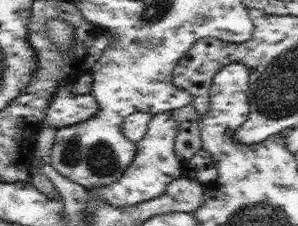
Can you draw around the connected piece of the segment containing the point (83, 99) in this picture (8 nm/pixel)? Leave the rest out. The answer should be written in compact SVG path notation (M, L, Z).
M72 82L60 84L46 108L44 122L54 130L68 128L78 122L88 122L88 118L96 116L96 100L90 94L72 94L70 84Z

